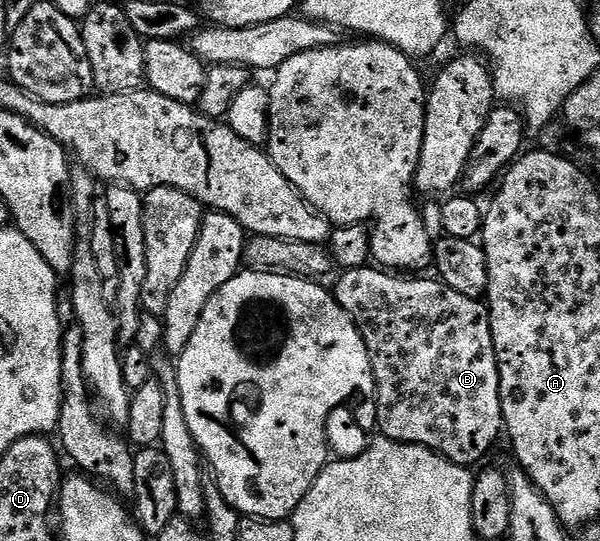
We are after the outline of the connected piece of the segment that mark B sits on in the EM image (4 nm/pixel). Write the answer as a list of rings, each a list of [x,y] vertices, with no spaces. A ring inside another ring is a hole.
[[[377,265],[364,267],[350,267],[340,272],[335,288],[337,304],[343,310],[356,319],[362,328],[369,327],[368,334],[373,334],[372,342],[375,344],[369,348],[369,356],[373,362],[373,376],[377,382],[377,427],[380,434],[387,439],[393,439],[396,443],[414,443],[420,447],[428,447],[430,451],[437,452],[457,463],[460,467],[472,468],[493,447],[497,438],[502,438],[505,418],[503,417],[503,405],[499,393],[499,365],[495,357],[495,341],[491,333],[491,321],[489,320],[489,308],[481,299],[463,297],[463,293],[455,293],[442,283],[440,278],[421,279],[425,277],[402,277],[397,273],[390,273]]]

